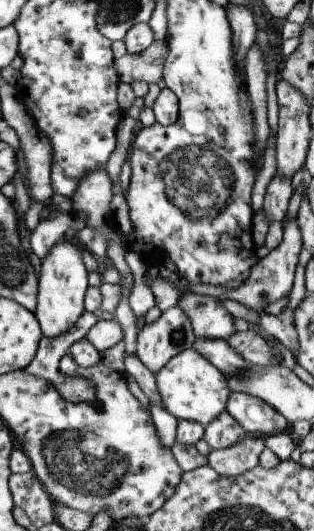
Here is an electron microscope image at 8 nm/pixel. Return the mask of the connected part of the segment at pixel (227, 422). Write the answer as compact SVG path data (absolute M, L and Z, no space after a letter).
M224 411L204 427L202 440L207 443L209 450L223 449L240 442L246 436L243 428Z

